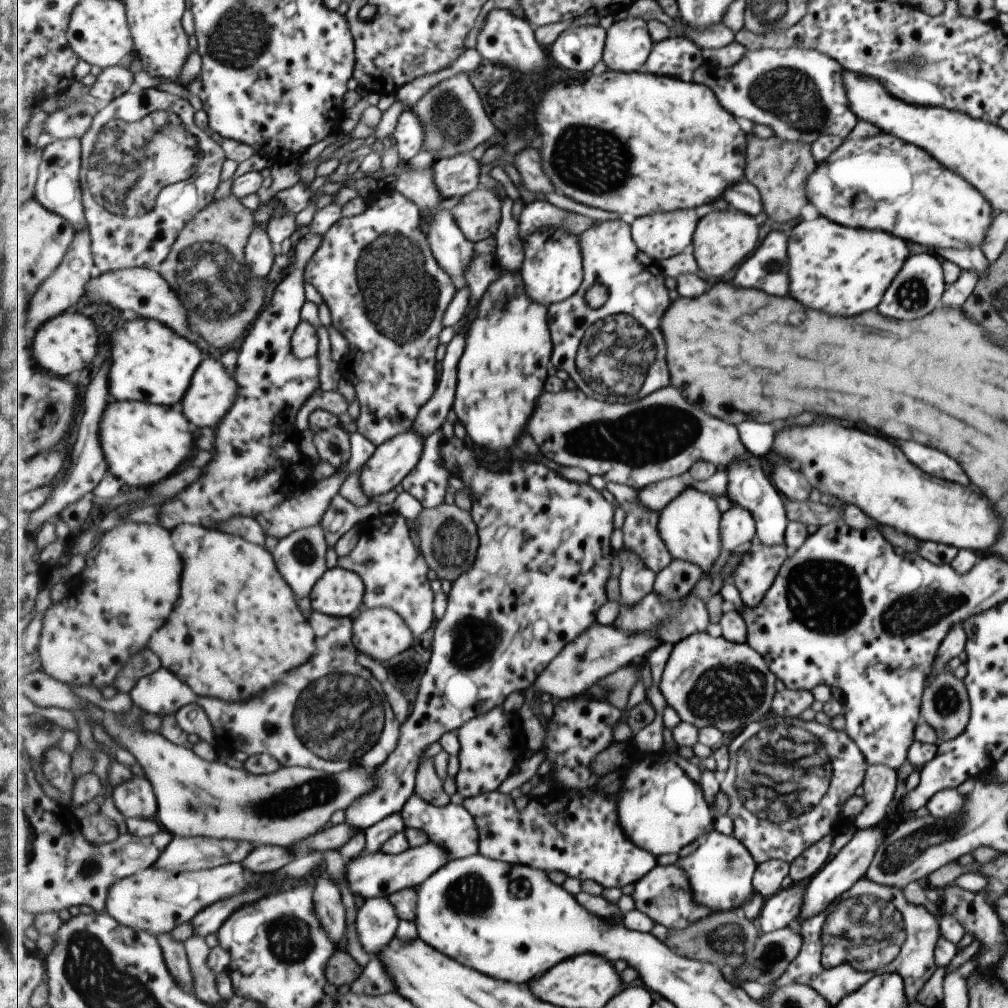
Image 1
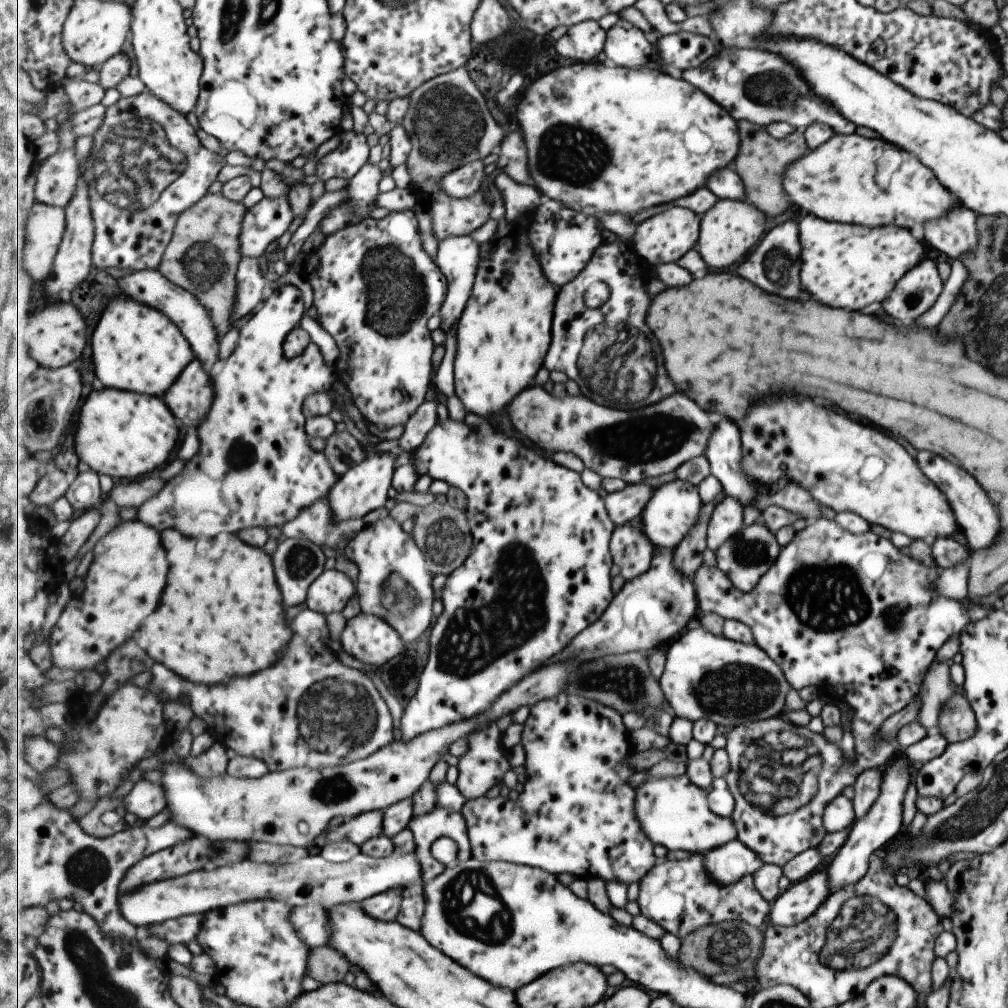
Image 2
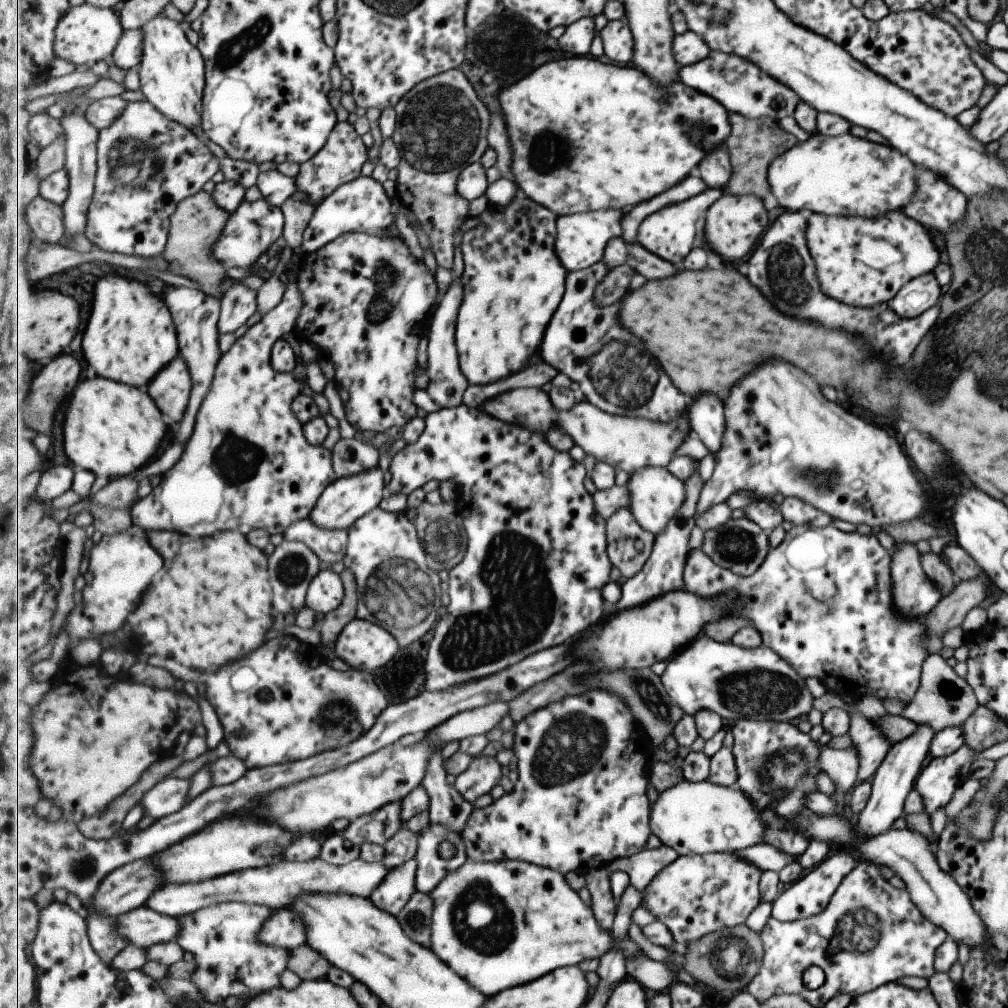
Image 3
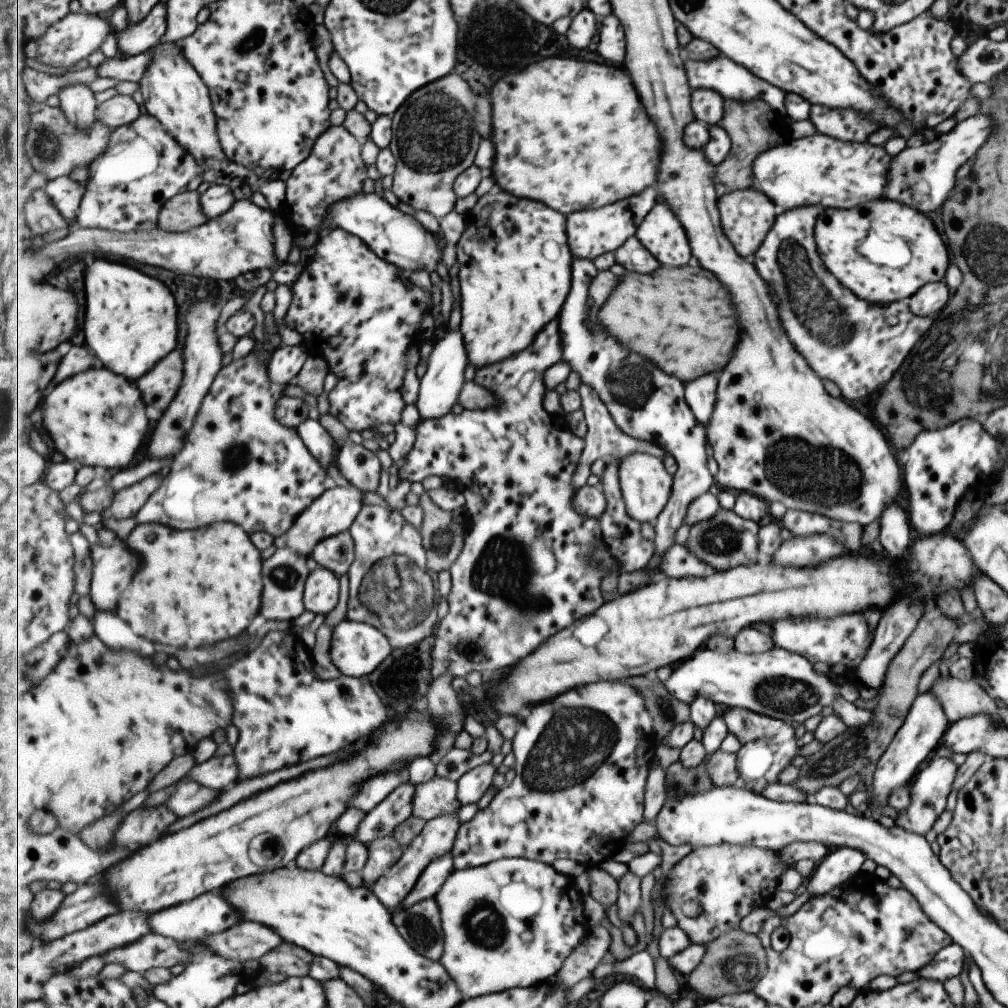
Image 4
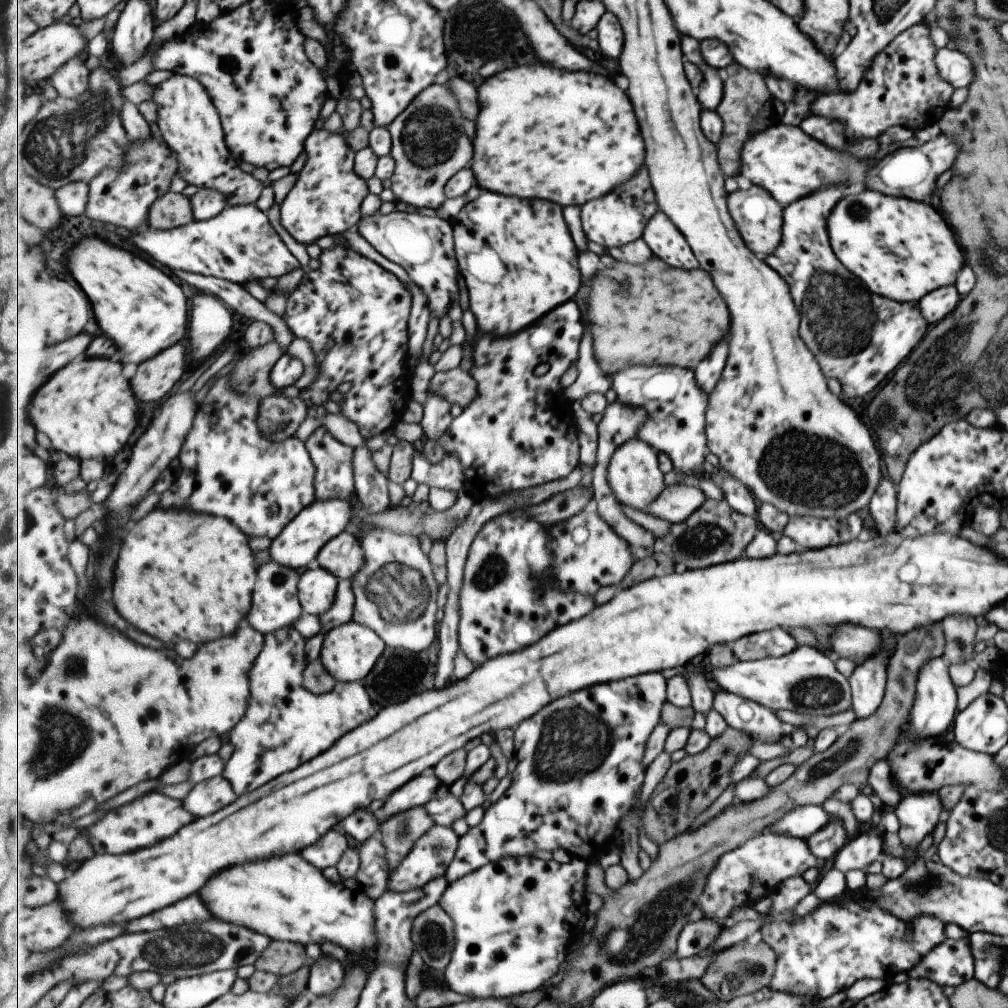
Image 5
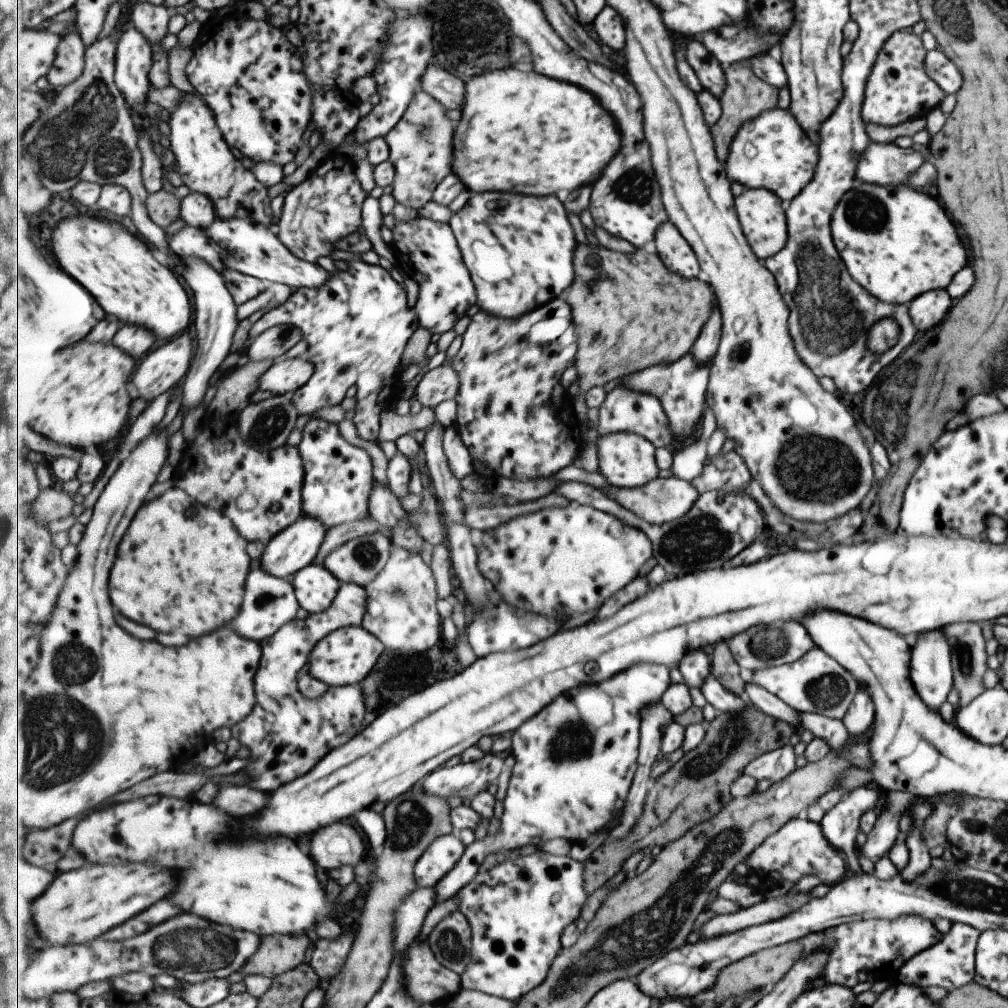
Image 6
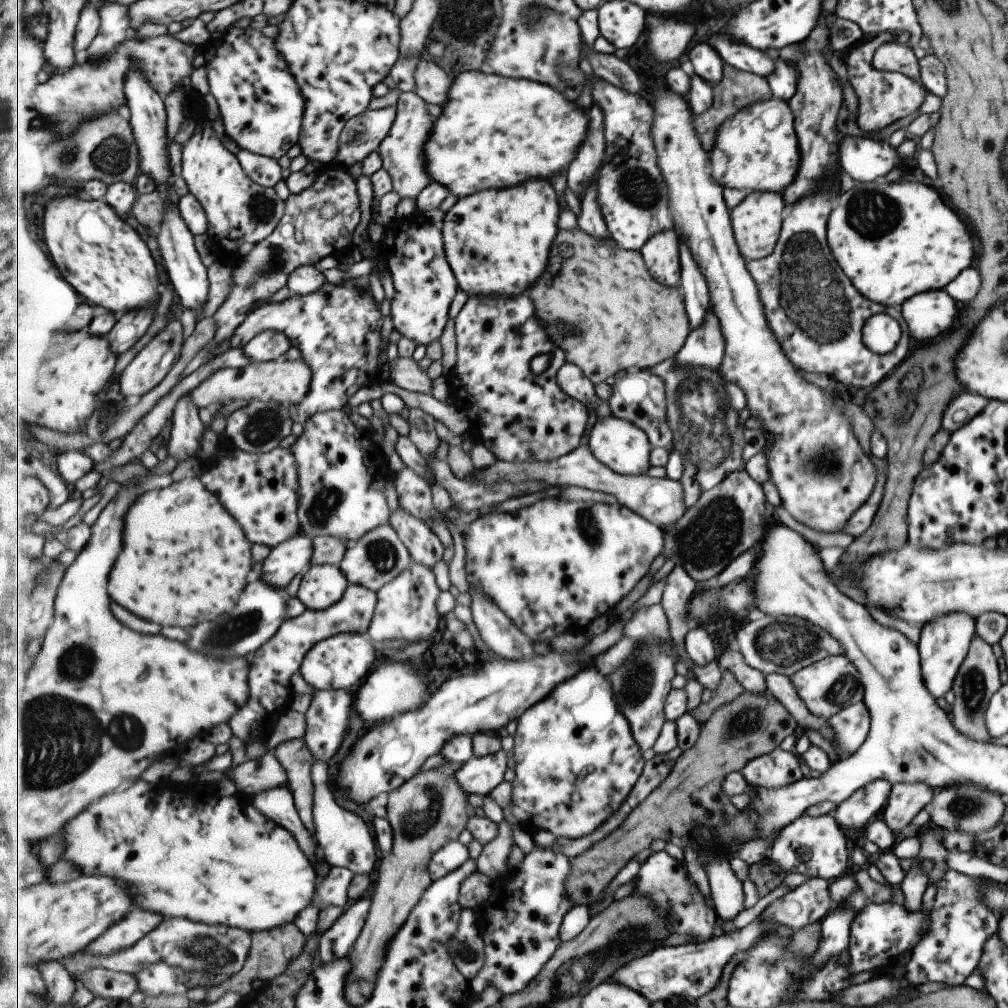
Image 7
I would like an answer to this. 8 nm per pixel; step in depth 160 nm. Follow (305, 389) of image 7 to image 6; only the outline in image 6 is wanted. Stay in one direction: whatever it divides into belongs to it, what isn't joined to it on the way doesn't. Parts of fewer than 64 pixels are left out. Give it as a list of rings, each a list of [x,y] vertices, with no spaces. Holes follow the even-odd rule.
[[[305,356],[296,359],[277,359],[275,362],[260,376],[259,390],[268,390],[274,396],[286,395],[297,392],[303,388],[311,377],[315,374],[314,364]]]

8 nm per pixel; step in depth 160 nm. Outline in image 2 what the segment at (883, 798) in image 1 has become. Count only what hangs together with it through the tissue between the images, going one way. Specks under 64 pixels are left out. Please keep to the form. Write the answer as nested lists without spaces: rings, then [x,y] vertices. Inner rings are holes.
[[[867,769],[857,774],[852,784],[854,795],[850,799],[856,819],[863,816],[876,801],[881,779],[882,772],[878,769]]]

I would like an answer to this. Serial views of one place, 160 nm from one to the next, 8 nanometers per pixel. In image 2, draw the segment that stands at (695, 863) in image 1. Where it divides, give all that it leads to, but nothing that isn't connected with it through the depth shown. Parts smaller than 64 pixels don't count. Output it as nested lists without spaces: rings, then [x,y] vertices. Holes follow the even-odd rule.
[[[739,839],[705,853],[708,873],[721,884],[738,883],[744,876],[754,875],[766,862]]]

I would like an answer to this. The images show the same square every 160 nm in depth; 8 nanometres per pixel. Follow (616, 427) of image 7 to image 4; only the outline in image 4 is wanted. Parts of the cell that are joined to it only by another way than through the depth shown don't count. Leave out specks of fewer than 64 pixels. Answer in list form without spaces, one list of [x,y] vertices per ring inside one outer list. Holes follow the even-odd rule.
[[[634,452],[620,462],[619,474],[628,513],[639,522],[655,524],[674,487],[674,476],[667,470],[663,459],[651,453]]]

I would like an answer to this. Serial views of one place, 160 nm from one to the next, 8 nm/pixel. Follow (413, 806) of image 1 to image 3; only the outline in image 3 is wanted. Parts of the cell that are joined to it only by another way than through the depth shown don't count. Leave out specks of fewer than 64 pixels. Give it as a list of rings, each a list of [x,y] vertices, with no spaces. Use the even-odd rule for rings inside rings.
[[[430,824],[418,837],[416,859],[418,860],[417,890],[419,893],[431,895],[450,872],[459,870],[469,858],[461,833],[448,829],[446,825]],[[445,841],[453,843],[458,851],[452,859],[443,859],[441,856],[440,846]]]

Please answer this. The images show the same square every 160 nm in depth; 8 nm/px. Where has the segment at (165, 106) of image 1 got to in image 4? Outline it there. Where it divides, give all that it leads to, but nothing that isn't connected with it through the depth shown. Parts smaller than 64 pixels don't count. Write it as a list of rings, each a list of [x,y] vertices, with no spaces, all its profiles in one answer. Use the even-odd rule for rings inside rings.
[[[151,114],[141,115],[133,124],[116,128],[107,150],[90,164],[89,170],[86,191],[76,220],[88,229],[119,232],[159,227],[159,215],[167,201],[187,191],[187,184],[200,174],[200,166],[195,157],[171,136],[157,117]]]

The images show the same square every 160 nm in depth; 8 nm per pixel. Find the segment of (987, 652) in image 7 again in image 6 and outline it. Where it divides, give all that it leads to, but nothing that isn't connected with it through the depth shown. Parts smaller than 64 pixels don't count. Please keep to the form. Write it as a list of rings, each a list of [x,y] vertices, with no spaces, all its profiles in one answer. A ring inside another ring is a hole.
[[[977,622],[951,623],[941,630],[946,634],[952,650],[952,687],[958,696],[956,708],[961,708],[985,690],[981,678],[987,669],[987,655],[984,651],[986,640]]]

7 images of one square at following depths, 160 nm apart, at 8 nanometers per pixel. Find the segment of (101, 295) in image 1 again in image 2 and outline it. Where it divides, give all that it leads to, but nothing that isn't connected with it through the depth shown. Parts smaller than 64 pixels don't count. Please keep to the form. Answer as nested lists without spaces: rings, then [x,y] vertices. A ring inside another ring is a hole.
[[[158,269],[134,271],[121,278],[119,283],[120,281],[125,282],[124,287],[120,285],[120,290],[125,288],[125,292],[129,296],[135,296],[137,300],[143,300],[145,304],[151,304],[151,306],[167,312],[167,316],[171,316],[171,320],[175,320],[175,324],[179,324],[183,334],[191,340],[191,346],[195,348],[197,358],[203,362],[203,368],[207,372],[213,370],[213,366],[219,360],[219,336],[217,336],[217,330],[215,330],[216,326],[213,326],[214,322],[211,322],[209,310],[207,310],[206,306],[201,308],[201,300],[197,300],[196,294],[190,293],[186,288],[166,279]]]

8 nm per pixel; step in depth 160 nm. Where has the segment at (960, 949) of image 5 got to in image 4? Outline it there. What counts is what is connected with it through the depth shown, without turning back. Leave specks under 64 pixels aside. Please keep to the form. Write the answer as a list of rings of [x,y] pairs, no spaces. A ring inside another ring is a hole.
[[[950,942],[938,950],[935,956],[932,956],[932,959],[915,973],[922,979],[943,983],[959,975],[965,957],[963,949],[958,944]]]

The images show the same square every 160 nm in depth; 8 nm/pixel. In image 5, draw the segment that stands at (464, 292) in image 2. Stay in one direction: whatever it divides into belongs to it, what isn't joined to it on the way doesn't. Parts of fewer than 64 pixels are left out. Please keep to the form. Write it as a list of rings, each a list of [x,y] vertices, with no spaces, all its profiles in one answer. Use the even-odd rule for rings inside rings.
[[[431,392],[427,400],[421,401],[423,417],[420,423],[424,428],[425,440],[440,439],[452,425],[451,403]]]

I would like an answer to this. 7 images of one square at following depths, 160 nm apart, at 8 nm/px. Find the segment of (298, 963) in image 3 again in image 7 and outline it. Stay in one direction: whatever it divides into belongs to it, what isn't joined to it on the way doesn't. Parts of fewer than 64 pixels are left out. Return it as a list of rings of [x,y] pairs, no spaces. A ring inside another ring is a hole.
[[[295,922],[252,933],[252,947],[243,970],[229,977],[227,982],[223,982],[221,986],[217,985],[217,988],[211,987],[207,990],[204,1000],[206,1000],[208,1004],[215,1004],[221,996],[225,996],[227,992],[231,991],[238,992],[245,998],[253,991],[255,981],[268,983],[269,980],[289,971],[288,966],[303,952],[305,942],[307,941],[308,938],[303,936],[303,932],[297,928]]]

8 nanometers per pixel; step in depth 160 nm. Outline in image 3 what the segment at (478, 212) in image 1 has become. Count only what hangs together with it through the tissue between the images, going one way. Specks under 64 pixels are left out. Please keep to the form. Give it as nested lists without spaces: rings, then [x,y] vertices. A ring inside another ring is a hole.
[[[460,69],[438,74],[419,83],[410,90],[394,108],[397,117],[397,130],[392,136],[403,160],[398,166],[398,177],[395,180],[395,200],[407,206],[415,215],[422,230],[429,236],[431,252],[437,266],[446,271],[453,270],[455,258],[455,230],[469,218],[469,201],[458,191],[458,180],[469,164],[479,162],[485,150],[490,147],[488,132],[490,130],[489,108],[477,96],[473,84]]]

